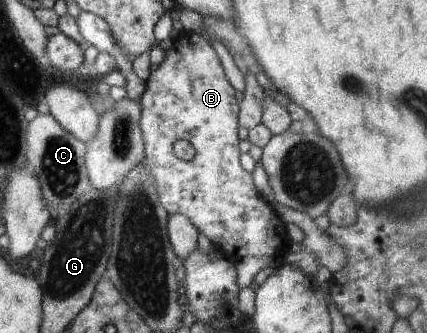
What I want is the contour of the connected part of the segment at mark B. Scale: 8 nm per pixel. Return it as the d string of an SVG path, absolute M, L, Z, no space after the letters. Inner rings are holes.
M184 32L182 35L174 39L171 47L166 51L165 59L158 65L155 71L152 71L145 80L145 91L141 96L140 104L142 105L141 119L139 119L139 129L143 134L143 145L145 146L145 157L147 157L147 171L151 173L151 179L155 181L155 191L159 193L159 201L169 215L183 215L187 217L191 223L198 229L199 233L203 233L209 241L211 241L217 251L220 251L231 263L237 263L244 257L282 257L288 253L289 244L292 241L286 235L286 224L279 217L279 214L270 206L265 198L257 192L255 184L253 184L254 176L245 171L239 162L239 141L238 136L238 111L239 105L235 98L235 88L227 81L225 70L221 65L221 60L217 57L215 49L209 44L207 39L203 39L196 34ZM179 140L187 140L195 148L196 154L191 161L181 161L175 157L173 153L174 143Z

